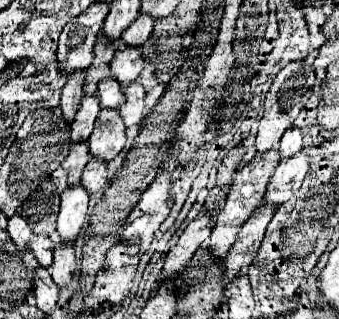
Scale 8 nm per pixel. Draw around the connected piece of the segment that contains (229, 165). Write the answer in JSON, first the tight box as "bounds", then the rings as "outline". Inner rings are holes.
{"bounds":[217,146,245,194],"outline":[[[237,146],[237,148],[233,148],[233,150],[229,150],[227,152],[227,156],[225,156],[225,160],[223,160],[223,164],[221,164],[221,168],[219,168],[219,174],[217,174],[217,186],[219,186],[219,190],[225,194],[227,190],[229,190],[229,186],[233,184],[233,176],[235,176],[235,172],[237,172],[237,168],[239,168],[239,164],[241,164],[241,158],[245,156],[245,146]]]}

